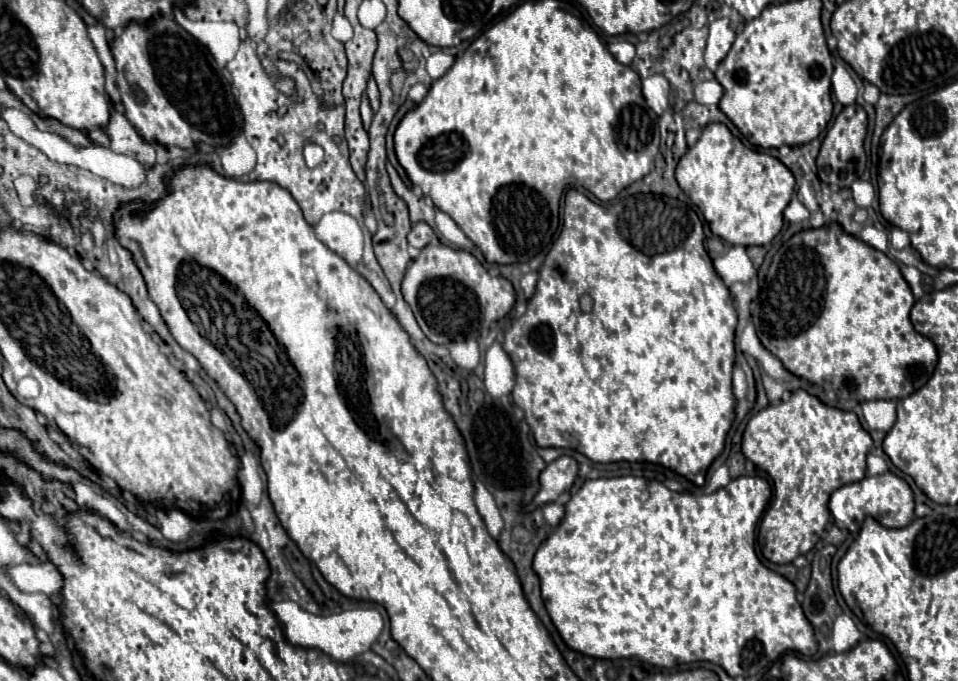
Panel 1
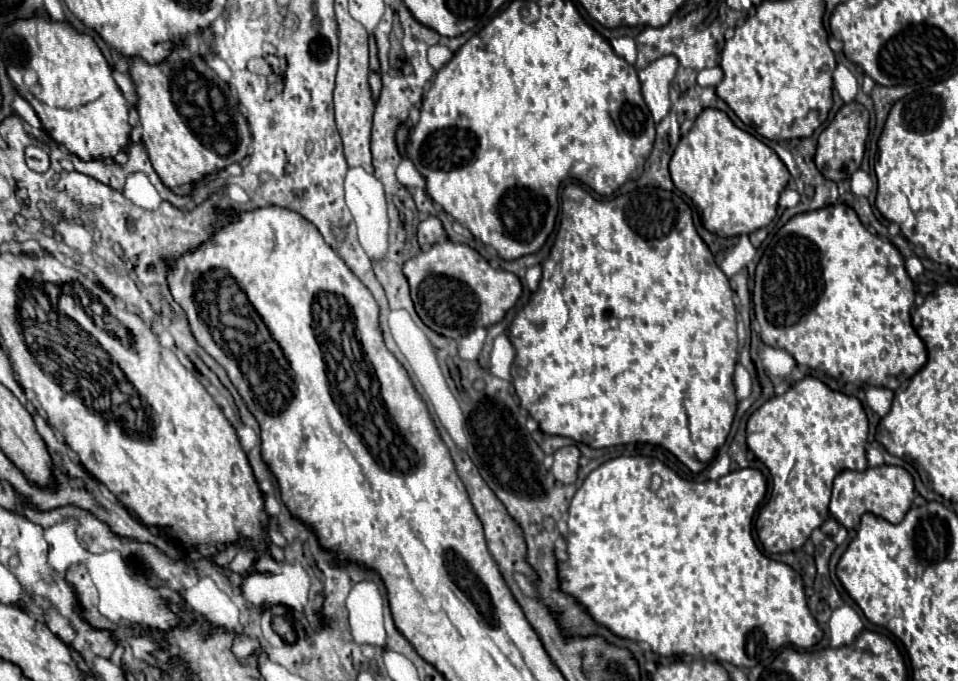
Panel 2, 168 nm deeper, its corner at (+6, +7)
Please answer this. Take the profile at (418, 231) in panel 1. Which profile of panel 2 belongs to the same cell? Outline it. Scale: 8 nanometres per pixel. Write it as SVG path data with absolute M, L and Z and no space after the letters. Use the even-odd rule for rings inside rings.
M437 216L425 218L425 220L419 224L417 238L419 238L421 248L423 248L423 250L429 250L435 242L439 242L441 238L445 238L445 230L443 230L441 220L439 220Z

